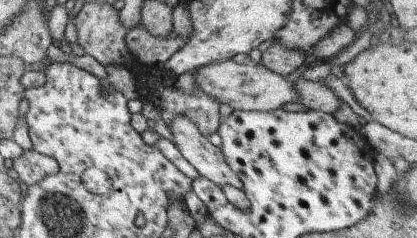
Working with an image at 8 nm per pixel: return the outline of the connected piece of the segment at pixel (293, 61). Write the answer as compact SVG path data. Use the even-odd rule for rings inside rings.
M272 43L265 52L257 53L255 60L264 68L285 77L288 74L292 74L297 68L300 68L302 64L305 64L309 57L305 57L298 50L288 50L282 44Z

